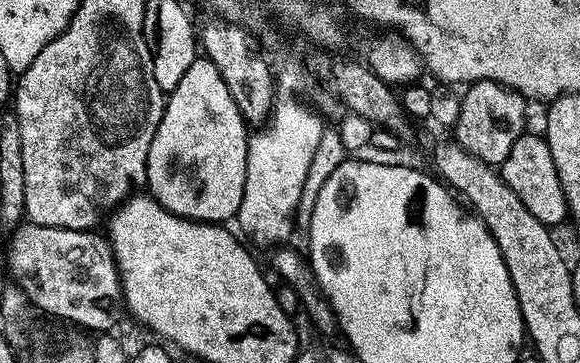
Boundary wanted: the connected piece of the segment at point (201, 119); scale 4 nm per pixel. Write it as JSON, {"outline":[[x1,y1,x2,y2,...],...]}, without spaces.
{"outline":[[199,56,191,68,187,68,177,87,168,91,165,111,159,120,159,128,155,128,155,140,151,140,151,148,147,152,145,180,148,193,175,216,190,218,193,222,225,224,228,218,229,221,236,219,247,180,250,135,250,127,236,107,219,69,211,59]]}

